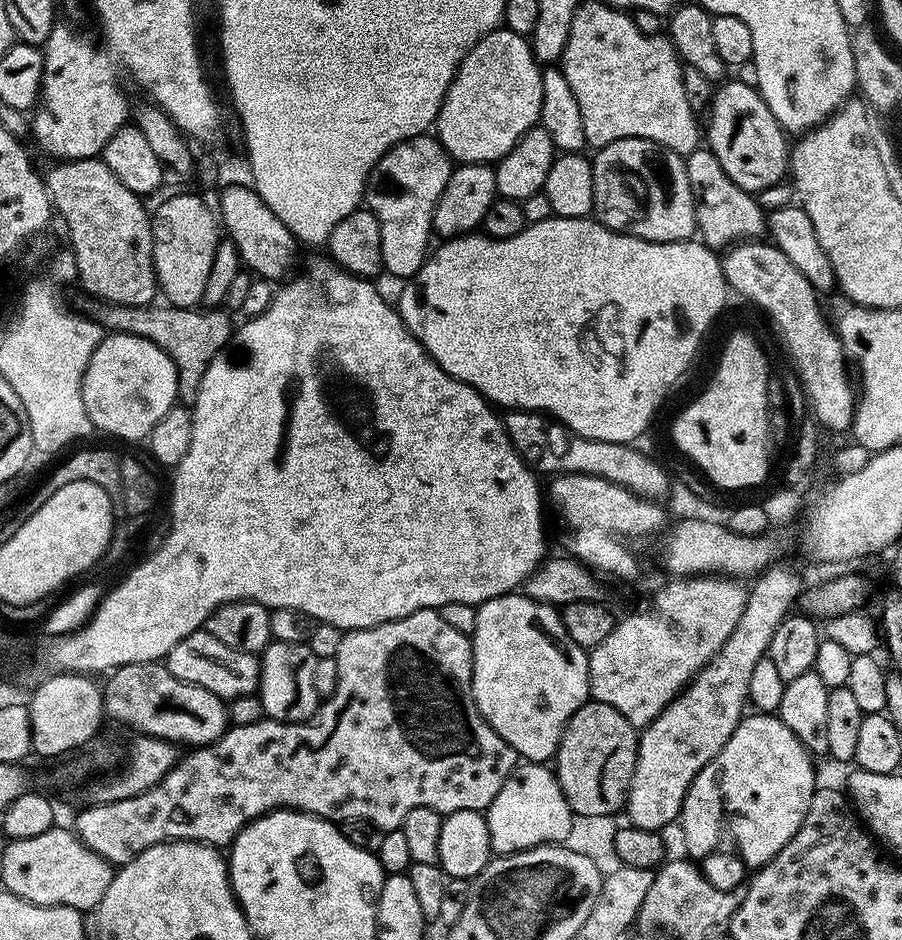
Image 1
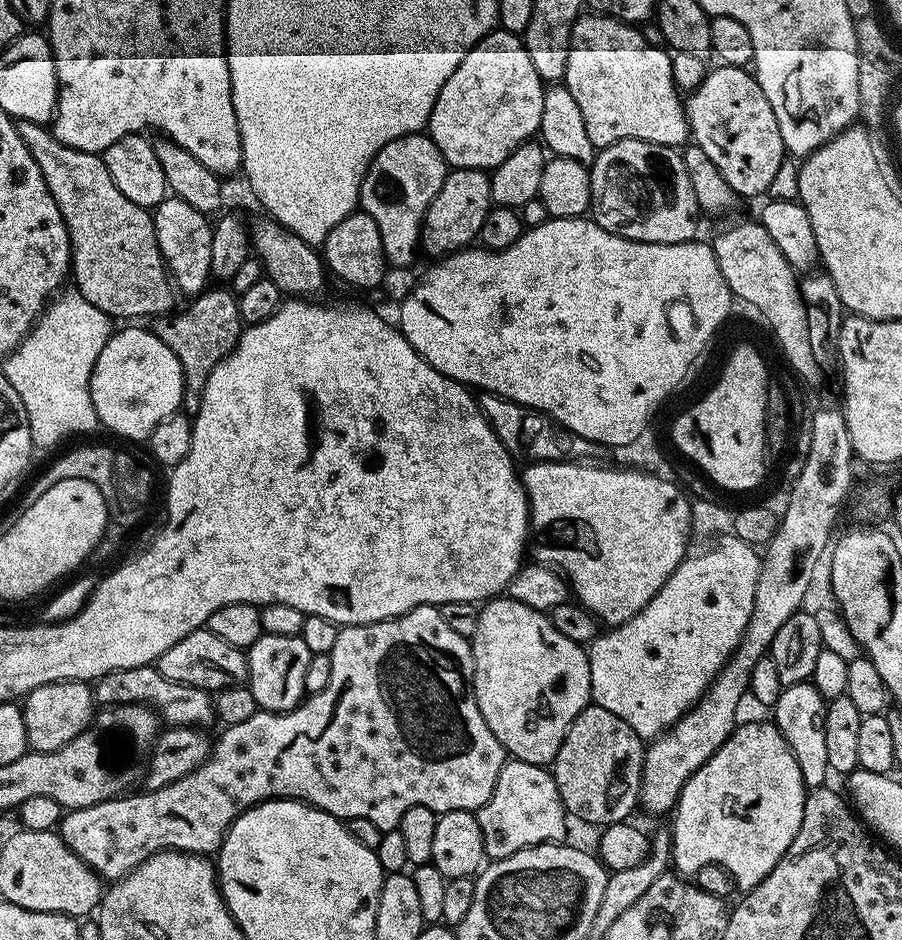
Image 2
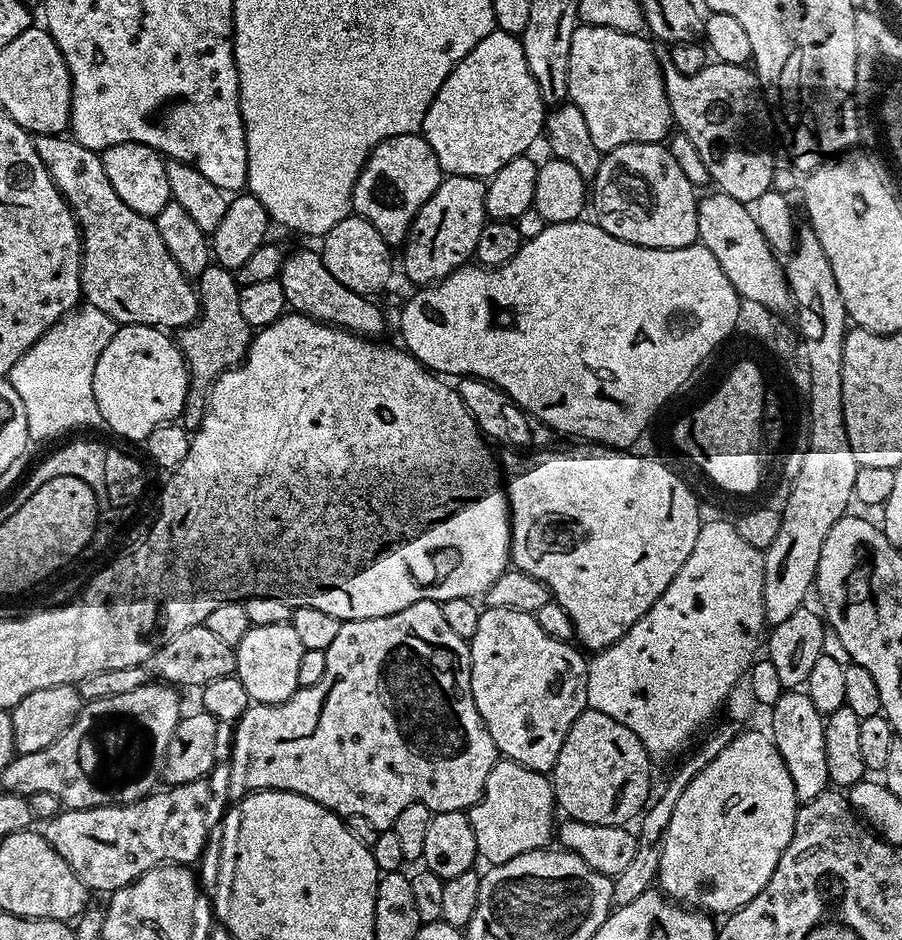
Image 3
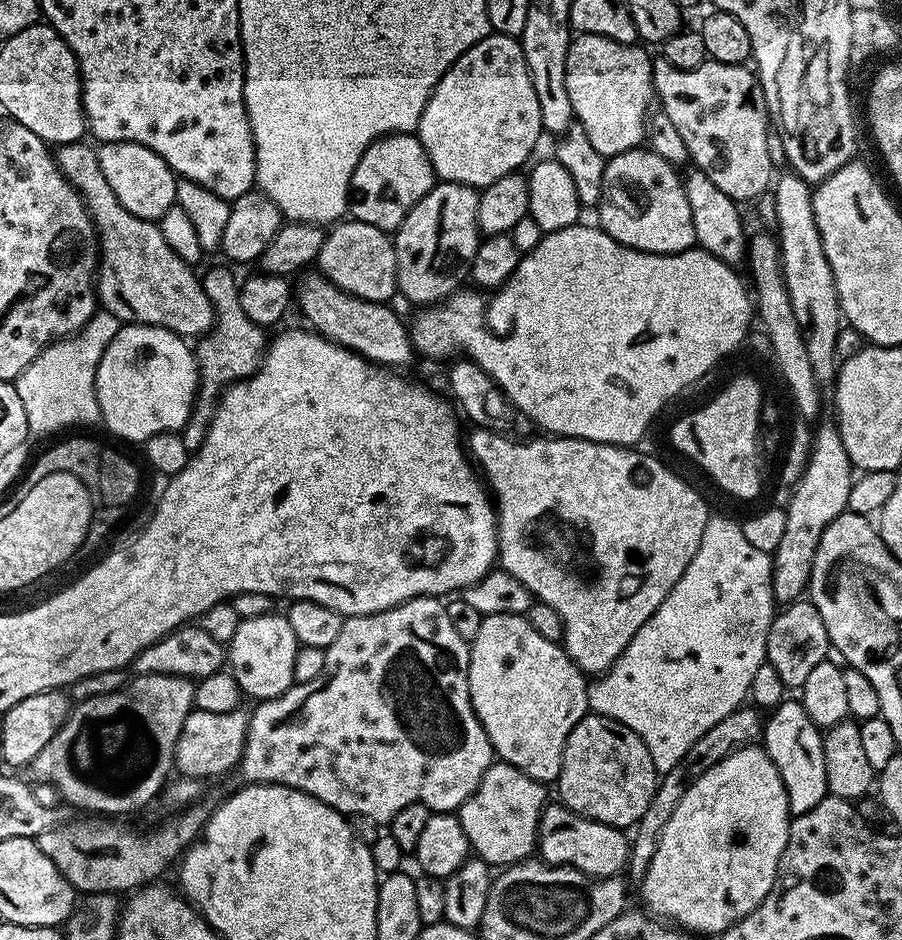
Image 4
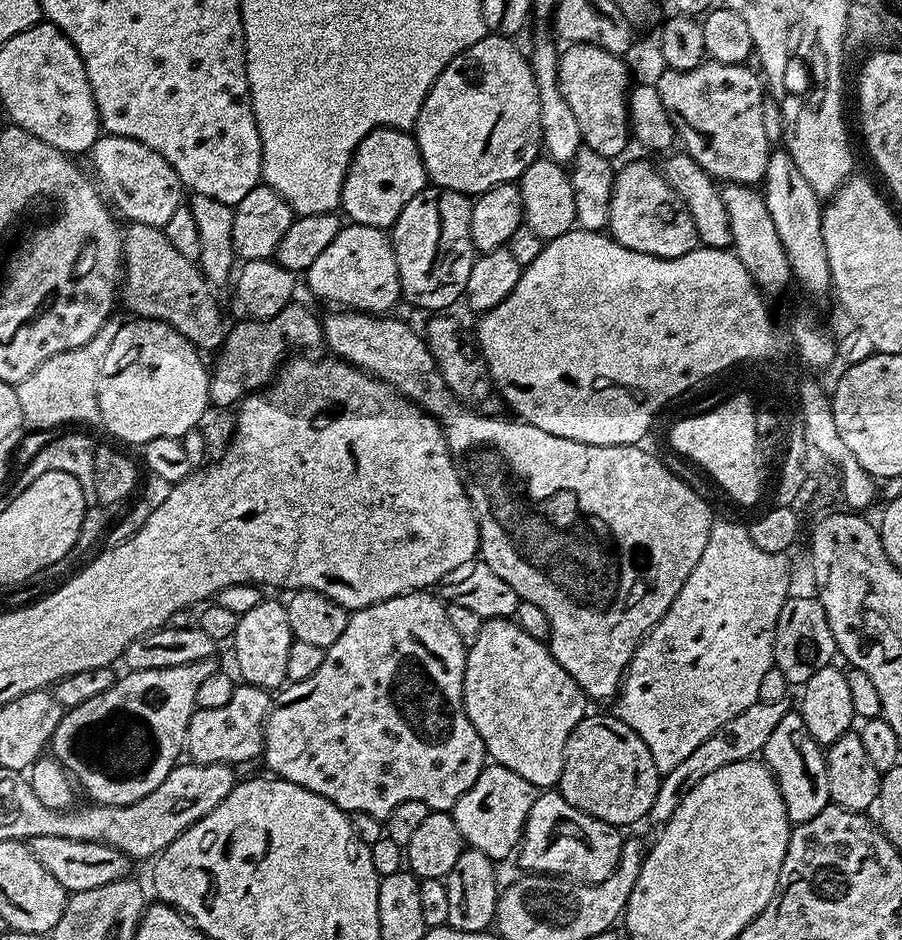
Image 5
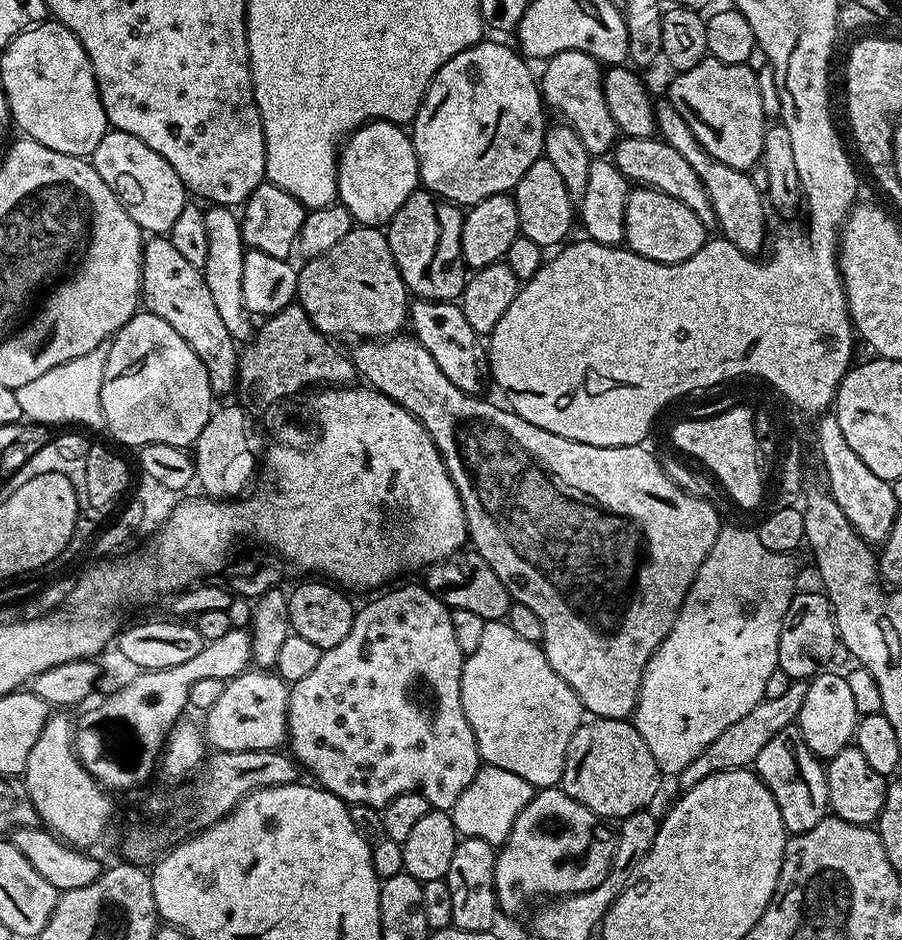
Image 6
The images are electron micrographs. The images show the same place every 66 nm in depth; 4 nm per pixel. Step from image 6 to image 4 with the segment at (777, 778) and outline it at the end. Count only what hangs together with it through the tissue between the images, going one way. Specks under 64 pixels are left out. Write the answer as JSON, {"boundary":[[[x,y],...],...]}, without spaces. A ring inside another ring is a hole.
{"boundary":[[[785,698],[778,707],[767,713],[762,724],[762,747],[774,762],[786,786],[788,811],[792,816],[814,810],[824,796],[829,795],[826,782],[826,758],[822,754],[824,738],[821,729],[806,714],[803,704],[796,698]]]}

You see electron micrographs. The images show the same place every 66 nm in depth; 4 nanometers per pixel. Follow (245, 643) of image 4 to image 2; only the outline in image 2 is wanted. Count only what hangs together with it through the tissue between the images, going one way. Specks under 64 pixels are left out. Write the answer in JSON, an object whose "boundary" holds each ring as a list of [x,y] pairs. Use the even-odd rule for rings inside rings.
{"boundary":[[[265,634],[254,642],[254,646],[247,649],[248,679],[246,686],[254,694],[254,702],[257,709],[265,712],[289,712],[299,706],[301,700],[306,696],[306,666],[310,666],[310,658],[314,655],[310,646],[302,642],[298,636],[287,636],[286,634]]]}

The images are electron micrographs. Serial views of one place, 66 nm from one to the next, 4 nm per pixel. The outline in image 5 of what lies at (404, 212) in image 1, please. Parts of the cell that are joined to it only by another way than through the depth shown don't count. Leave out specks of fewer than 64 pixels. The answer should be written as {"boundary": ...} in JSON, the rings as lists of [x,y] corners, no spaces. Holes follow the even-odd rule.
{"boundary":[[[376,128],[366,134],[356,147],[348,172],[344,175],[340,208],[353,224],[388,230],[398,214],[402,214],[406,202],[410,202],[410,198],[414,198],[414,194],[422,191],[428,183],[428,172],[424,169],[415,135],[399,128]]]}

